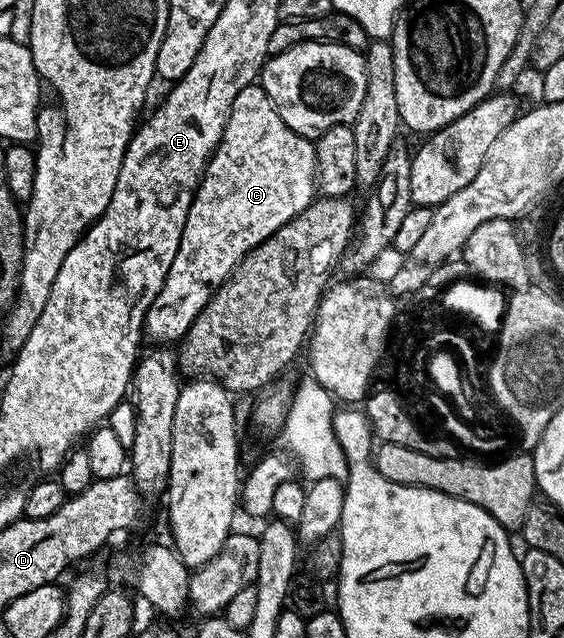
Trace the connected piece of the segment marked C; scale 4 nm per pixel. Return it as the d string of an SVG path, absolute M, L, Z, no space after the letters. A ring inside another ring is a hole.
M259 84L242 88L242 92L234 96L222 140L208 159L204 176L196 187L196 195L192 197L174 264L170 264L170 272L166 272L162 292L158 292L154 304L144 317L144 334L152 337L156 344L179 343L194 324L198 312L206 308L215 290L232 274L232 269L254 247L262 244L262 240L266 240L274 232L278 232L278 228L299 216L317 194L316 147L313 139L303 138L288 127L286 120L278 116L274 104Z

